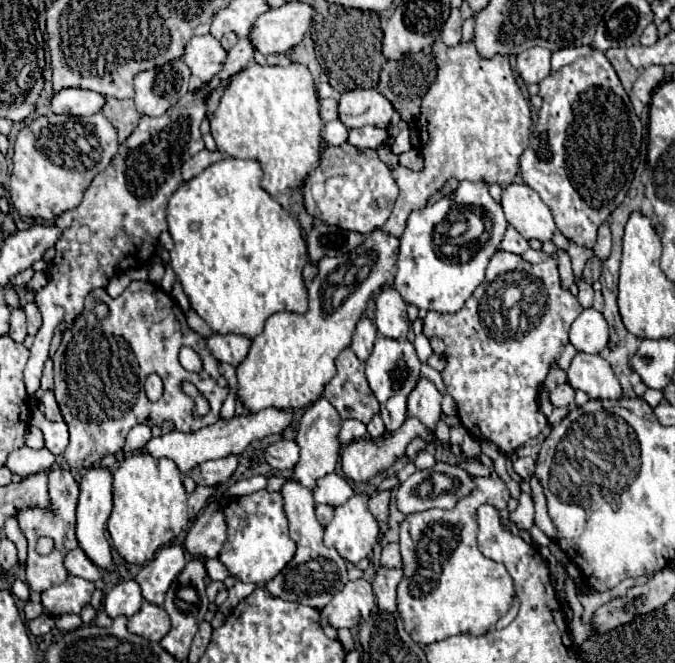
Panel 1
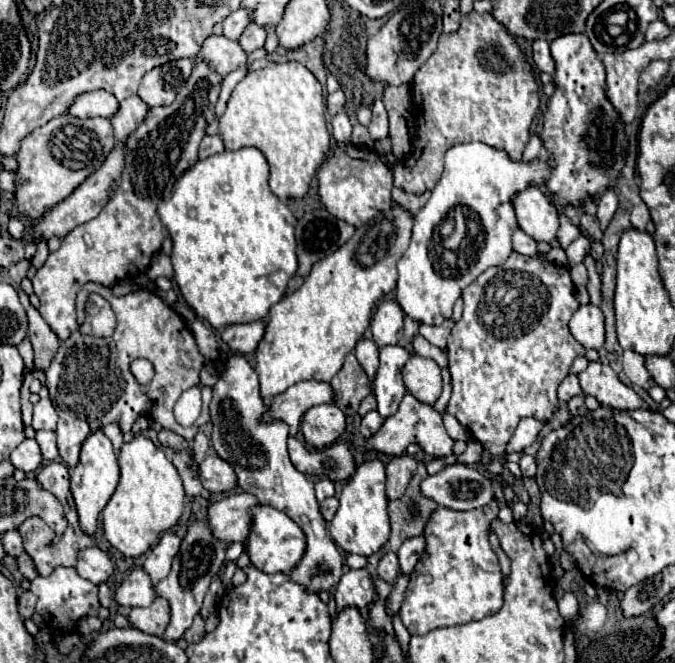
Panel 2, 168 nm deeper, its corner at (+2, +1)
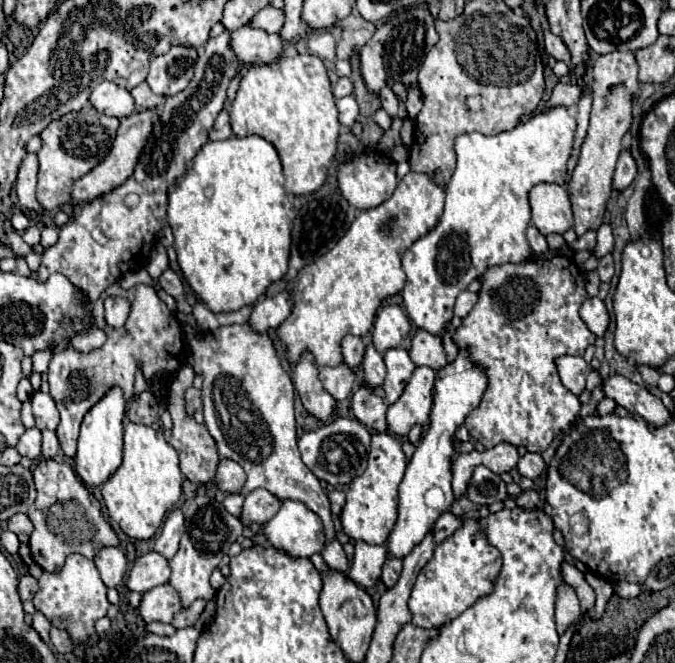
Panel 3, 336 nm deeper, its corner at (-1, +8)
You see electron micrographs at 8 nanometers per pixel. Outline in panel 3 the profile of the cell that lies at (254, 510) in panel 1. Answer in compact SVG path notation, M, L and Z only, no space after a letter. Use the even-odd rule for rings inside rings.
M286 499L274 519L264 525L264 533L276 549L282 549L292 557L322 553L326 545L320 517L304 503L290 499Z

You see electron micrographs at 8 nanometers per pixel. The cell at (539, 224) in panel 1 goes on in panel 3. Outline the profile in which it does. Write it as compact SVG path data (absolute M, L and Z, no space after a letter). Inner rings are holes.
M538 183L530 191L532 225L542 233L564 233L574 225L570 199L564 187L556 183Z

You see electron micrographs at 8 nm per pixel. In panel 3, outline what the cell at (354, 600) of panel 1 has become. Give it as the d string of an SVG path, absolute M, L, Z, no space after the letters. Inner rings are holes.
M356 541L354 545L354 561L348 571L348 577L356 581L360 587L372 587L382 573L382 565L386 561L384 545L370 545L366 541Z

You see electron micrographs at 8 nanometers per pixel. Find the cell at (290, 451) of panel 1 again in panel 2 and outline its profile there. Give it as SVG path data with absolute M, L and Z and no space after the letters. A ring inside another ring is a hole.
M289 438L287 448L291 462L299 472L325 476L333 482L347 480L351 478L351 472L355 472L355 456L347 442L335 442L323 450L309 450L301 440Z

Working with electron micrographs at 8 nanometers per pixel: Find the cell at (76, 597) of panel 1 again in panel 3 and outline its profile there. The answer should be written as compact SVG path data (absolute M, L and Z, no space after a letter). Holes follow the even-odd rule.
M70 555L66 559L66 565L58 573L42 573L38 579L40 589L34 595L34 605L38 611L44 613L44 617L58 629L64 629L72 641L84 643L94 633L94 623L106 615L110 601L106 599L106 585L94 565L94 561L82 557L82 555Z

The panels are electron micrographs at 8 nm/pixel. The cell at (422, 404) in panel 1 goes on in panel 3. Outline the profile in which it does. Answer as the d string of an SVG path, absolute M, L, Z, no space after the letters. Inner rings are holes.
M418 329L412 337L410 357L416 365L430 365L434 371L442 369L442 365L448 361L440 335L432 335L424 329Z

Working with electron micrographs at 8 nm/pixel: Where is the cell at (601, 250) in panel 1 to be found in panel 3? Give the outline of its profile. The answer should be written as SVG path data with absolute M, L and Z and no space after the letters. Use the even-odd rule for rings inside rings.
M624 149L618 157L618 165L616 165L616 173L614 173L614 189L620 189L620 191L626 189L634 181L636 171L638 171L638 167L636 167L636 161L634 161L630 149Z

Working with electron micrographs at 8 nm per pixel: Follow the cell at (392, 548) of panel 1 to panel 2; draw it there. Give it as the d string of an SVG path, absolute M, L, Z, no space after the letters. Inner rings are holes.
M395 552L383 554L383 558L379 560L379 566L377 566L377 576L383 578L385 582L395 582L397 580L399 562L397 562L397 554Z

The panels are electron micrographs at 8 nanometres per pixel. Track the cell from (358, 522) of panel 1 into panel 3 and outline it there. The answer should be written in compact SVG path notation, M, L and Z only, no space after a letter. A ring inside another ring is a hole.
M374 433L368 453L368 469L356 477L346 489L346 505L340 513L342 527L348 537L374 545L386 543L398 519L398 485L406 469L406 455L400 439L392 433Z

